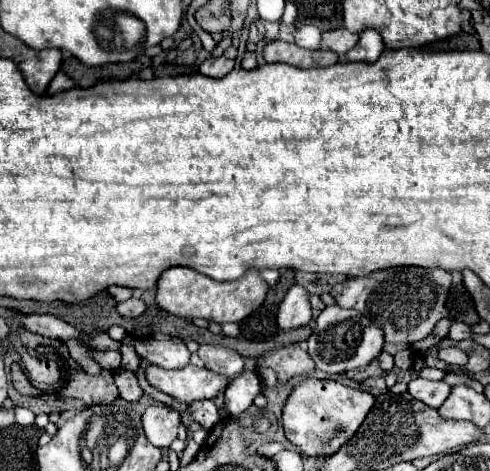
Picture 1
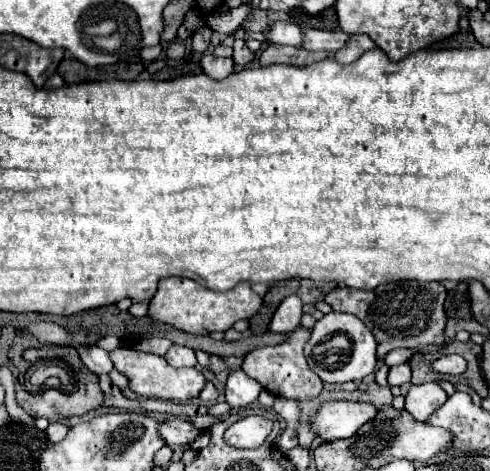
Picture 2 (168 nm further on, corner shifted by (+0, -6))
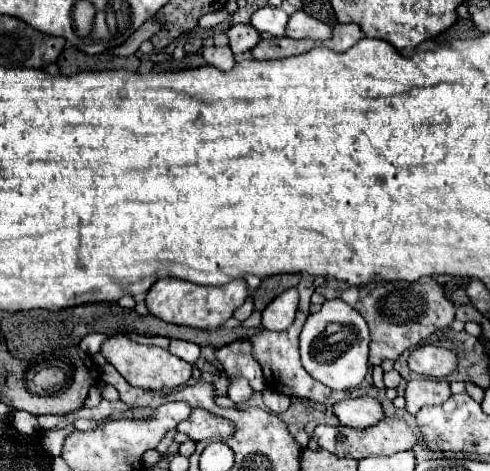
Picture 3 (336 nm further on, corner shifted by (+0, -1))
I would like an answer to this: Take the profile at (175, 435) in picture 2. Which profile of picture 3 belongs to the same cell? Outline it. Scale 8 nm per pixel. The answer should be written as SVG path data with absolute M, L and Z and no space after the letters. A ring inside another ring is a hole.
M193 409L193 413L177 425L177 431L189 435L193 441L211 439L215 435L221 439L229 439L235 433L235 423L231 423L229 419L211 415L205 409Z

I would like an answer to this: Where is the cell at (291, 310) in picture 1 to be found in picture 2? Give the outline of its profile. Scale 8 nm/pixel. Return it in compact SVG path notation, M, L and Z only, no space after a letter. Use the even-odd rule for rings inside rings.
M291 294L287 296L279 308L275 310L273 318L271 318L271 324L269 324L269 330L271 332L281 332L281 334L289 334L293 332L299 324L301 324L301 316L303 316L303 310L301 310L301 300L297 294Z

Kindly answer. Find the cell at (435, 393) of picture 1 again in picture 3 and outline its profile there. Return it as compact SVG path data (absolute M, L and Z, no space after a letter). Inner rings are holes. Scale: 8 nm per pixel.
M417 379L409 381L405 389L405 399L407 399L407 411L415 415L421 407L425 405L441 405L449 399L449 383L447 381L433 381L433 379Z

